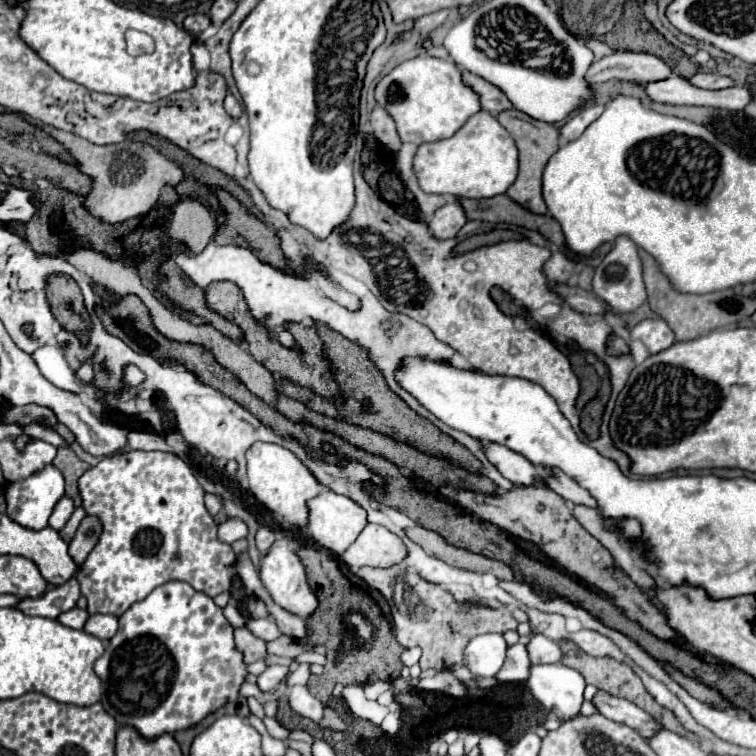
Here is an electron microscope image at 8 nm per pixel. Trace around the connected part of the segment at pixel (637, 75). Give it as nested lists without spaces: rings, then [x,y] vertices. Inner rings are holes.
[[[614,52],[594,62],[586,72],[586,80],[590,84],[606,82],[606,80],[628,80],[628,82],[650,82],[662,80],[670,76],[672,70],[658,58],[650,54],[638,52]]]

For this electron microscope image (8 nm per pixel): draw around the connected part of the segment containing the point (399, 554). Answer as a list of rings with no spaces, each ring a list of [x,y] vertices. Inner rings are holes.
[[[368,524],[362,530],[362,536],[344,552],[344,564],[356,574],[362,566],[372,568],[390,568],[402,564],[408,556],[408,550],[400,536],[386,530],[378,524]]]

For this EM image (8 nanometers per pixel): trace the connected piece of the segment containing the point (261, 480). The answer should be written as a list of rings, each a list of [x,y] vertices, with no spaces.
[[[256,442],[246,452],[246,460],[248,460],[248,491],[257,502],[268,508],[275,517],[280,517],[278,522],[284,529],[304,530],[308,526],[310,516],[308,500],[328,490],[328,486],[318,482],[316,476],[298,460],[298,456],[280,444]]]

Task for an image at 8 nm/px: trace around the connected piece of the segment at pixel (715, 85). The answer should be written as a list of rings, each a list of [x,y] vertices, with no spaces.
[[[696,72],[690,78],[690,84],[698,86],[698,88],[708,88],[708,90],[720,90],[720,88],[734,86],[734,82],[730,78],[720,76],[718,72]]]

